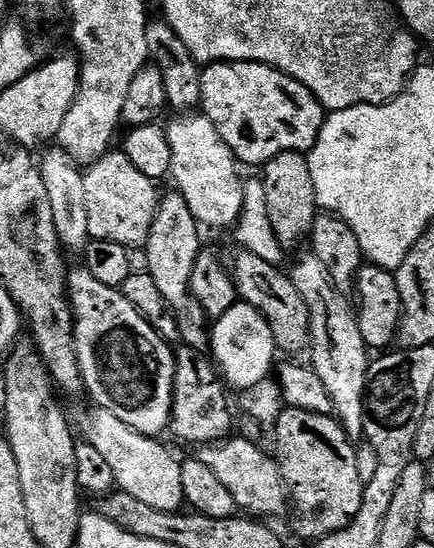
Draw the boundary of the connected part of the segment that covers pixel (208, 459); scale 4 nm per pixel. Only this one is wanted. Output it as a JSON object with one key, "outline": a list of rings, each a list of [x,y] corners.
{"outline":[[[229,436],[220,442],[207,442],[195,451],[194,457],[215,472],[218,481],[230,491],[230,496],[234,496],[237,511],[248,516],[259,516],[264,520],[283,517],[288,510],[288,493],[275,457],[269,451],[267,454],[262,447],[255,446],[251,437],[236,437]]]}

